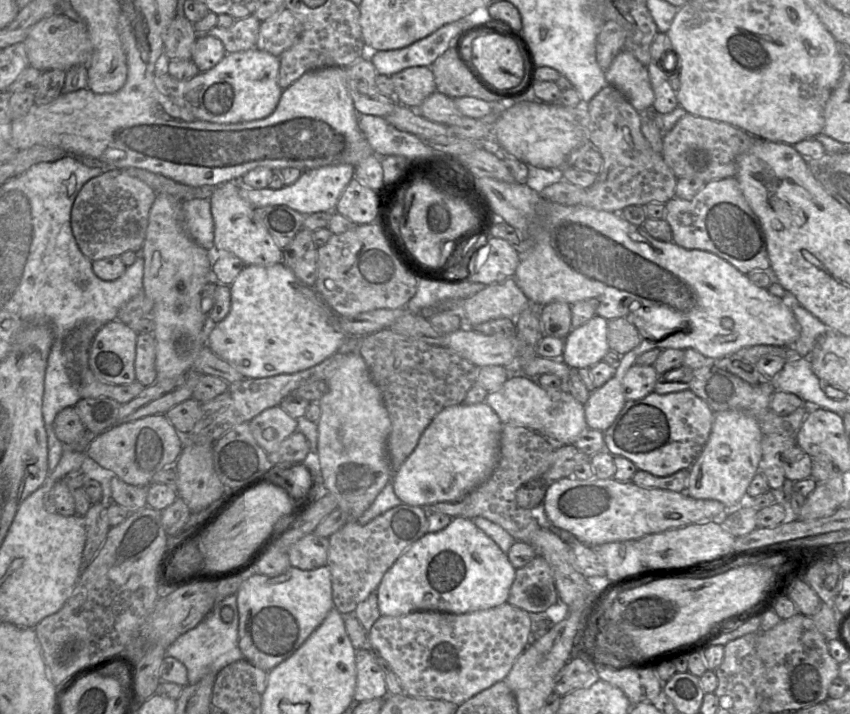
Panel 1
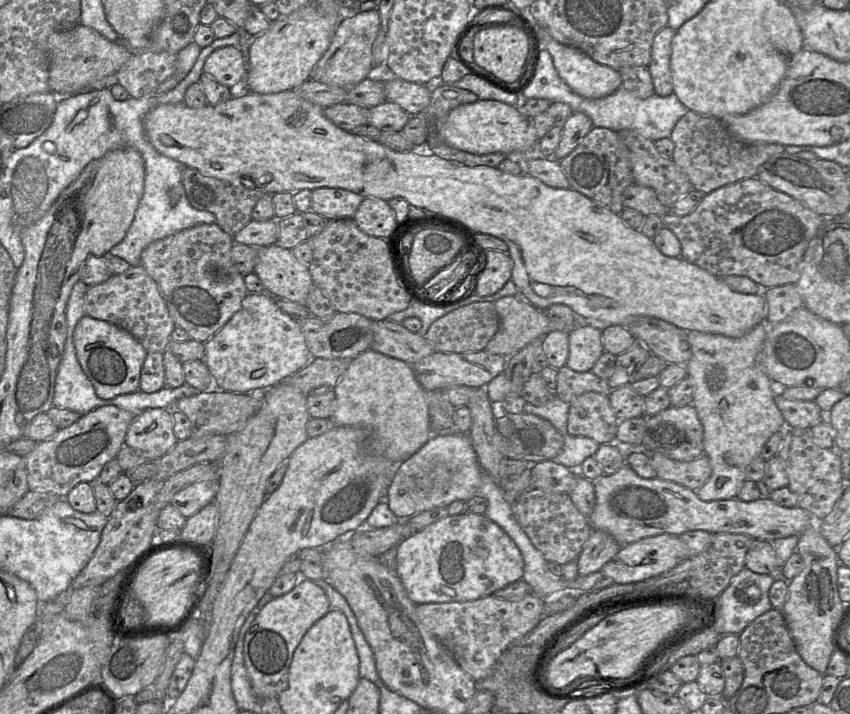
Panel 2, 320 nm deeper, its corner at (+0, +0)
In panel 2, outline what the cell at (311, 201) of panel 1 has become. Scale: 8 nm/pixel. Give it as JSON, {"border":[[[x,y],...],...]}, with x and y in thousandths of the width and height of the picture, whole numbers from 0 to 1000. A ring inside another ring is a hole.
{"border":[[[402,263],[366,268],[365,294],[387,308],[414,307],[428,276]]]}

